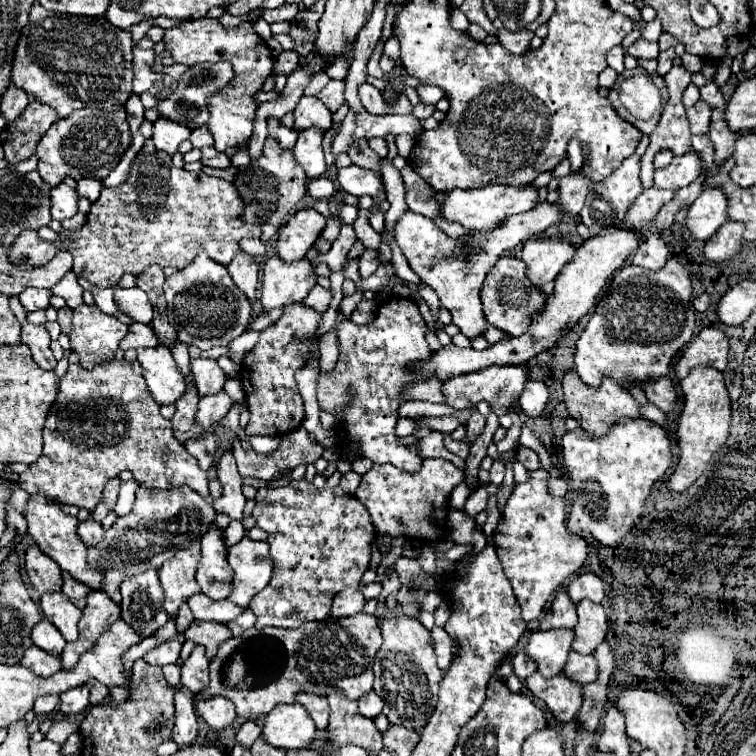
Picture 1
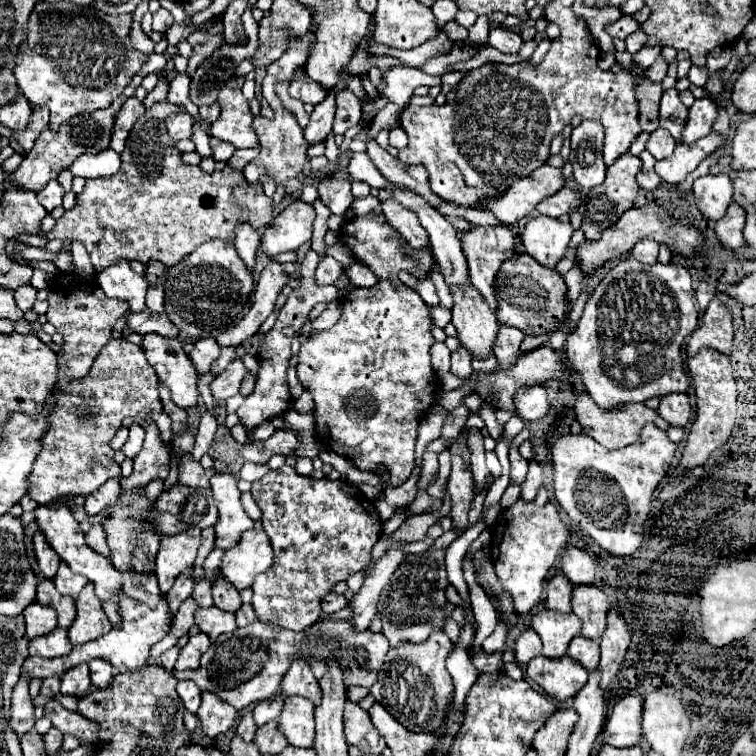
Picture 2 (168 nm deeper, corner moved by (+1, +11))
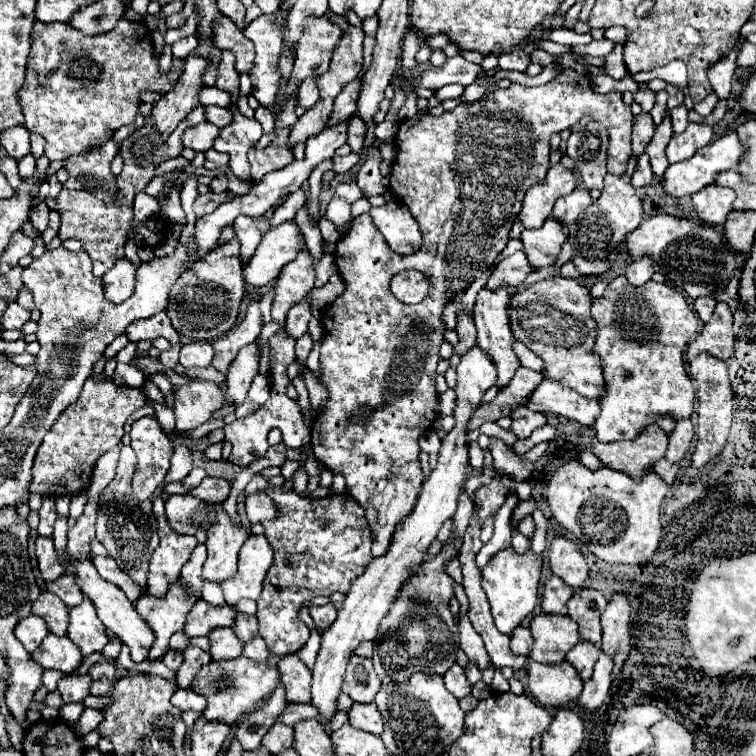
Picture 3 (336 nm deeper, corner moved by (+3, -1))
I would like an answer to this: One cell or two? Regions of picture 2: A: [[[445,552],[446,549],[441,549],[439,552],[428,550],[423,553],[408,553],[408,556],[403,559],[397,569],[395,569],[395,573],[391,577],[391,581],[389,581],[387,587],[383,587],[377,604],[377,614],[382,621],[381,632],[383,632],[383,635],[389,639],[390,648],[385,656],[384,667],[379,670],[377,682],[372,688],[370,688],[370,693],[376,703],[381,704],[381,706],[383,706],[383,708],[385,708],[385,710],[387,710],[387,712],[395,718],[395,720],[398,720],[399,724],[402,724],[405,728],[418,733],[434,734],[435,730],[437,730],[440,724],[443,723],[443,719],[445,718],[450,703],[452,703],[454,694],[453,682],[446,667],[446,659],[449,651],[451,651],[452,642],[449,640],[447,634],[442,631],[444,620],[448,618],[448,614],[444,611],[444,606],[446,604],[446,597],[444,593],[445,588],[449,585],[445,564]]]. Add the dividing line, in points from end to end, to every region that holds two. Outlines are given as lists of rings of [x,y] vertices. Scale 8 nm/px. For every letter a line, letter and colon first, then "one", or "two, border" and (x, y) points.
A: two, border (441, 629), (437, 627), (423, 640), (418, 642), (404, 639), (390, 646)

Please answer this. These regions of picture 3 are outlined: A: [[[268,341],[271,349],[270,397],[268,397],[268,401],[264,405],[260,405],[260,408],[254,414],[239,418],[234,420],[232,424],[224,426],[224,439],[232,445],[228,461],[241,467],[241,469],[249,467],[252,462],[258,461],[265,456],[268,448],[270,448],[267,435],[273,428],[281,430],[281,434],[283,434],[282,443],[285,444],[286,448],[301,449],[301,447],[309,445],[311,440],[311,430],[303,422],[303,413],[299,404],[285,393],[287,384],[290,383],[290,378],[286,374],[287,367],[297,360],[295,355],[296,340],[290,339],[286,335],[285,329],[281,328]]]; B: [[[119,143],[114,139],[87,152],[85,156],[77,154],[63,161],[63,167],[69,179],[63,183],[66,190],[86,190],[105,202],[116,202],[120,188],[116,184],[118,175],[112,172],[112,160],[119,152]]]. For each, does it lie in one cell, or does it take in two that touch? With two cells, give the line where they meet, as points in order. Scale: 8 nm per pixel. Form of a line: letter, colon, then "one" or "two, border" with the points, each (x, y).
A: one
B: one

